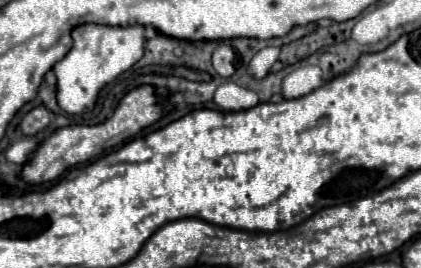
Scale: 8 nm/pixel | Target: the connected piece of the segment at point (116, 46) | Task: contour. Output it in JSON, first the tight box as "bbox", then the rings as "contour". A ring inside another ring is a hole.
{"bbox":[55,23,145,115],"contour":[[[95,23],[77,25],[71,31],[71,41],[73,43],[69,53],[55,63],[57,101],[71,115],[91,111],[99,89],[109,81],[113,81],[123,71],[127,71],[133,63],[137,63],[143,57],[143,47],[145,47],[143,25],[139,23],[125,27],[95,25]]]}

